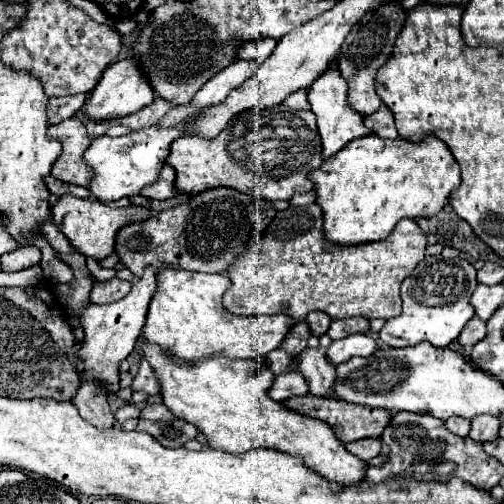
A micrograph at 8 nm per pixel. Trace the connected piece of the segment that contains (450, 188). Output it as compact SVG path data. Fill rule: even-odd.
M371 133L363 139L351 141L335 157L323 161L323 165L315 169L315 173L309 173L309 179L315 183L317 203L323 209L325 237L341 245L359 245L385 239L393 231L393 227L405 217L421 219L437 215L449 201L449 195L455 191L455 187L459 187L461 173L455 157L437 137L407 141L401 137L381 139L379 135Z

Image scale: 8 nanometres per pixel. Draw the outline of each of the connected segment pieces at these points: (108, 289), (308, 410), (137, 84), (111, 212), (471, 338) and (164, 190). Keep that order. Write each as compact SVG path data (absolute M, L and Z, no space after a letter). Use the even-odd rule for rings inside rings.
M113 277L109 281L93 283L91 299L93 299L93 303L113 303L113 301L119 301L123 295L127 295L129 289L131 289L129 281Z
M311 393L303 395L303 397L291 397L285 401L285 405L297 413L303 413L303 415L329 423L331 429L335 431L335 437L341 443L351 443L351 441L359 441L359 439L367 439L367 437L379 437L393 417L393 413L387 413L387 409L371 409L371 407L347 403L337 397L315 397Z
M117 61L113 65L109 65L103 71L101 81L97 83L97 87L91 91L87 105L83 107L83 113L93 119L93 121L105 121L105 119L117 119L117 117L127 117L131 113L137 113L141 109L145 109L147 105L151 105L155 99L151 85L145 81L145 77L141 75L139 67L135 65L135 61Z
M73 195L59 197L59 201L53 205L51 213L53 213L53 223L57 227L61 227L61 233L69 239L69 243L83 255L95 257L95 259L105 259L115 251L115 237L121 227L151 217L151 211L147 207L129 205L129 207L113 209L97 199L79 199Z
M471 317L471 321L463 327L457 341L461 347L471 349L475 343L479 343L485 337L485 331L487 331L487 323L483 323L479 317Z
M165 163L161 173L159 173L159 179L153 185L149 185L147 189L143 189L143 195L149 197L149 199L169 199L169 197L175 197L177 195L177 189L175 189L175 169Z

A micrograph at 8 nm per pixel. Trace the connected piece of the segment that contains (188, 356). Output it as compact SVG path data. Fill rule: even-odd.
M159 269L157 291L149 303L143 337L187 363L211 355L257 359L277 349L295 321L291 321L291 317L283 317L283 313L275 317L235 317L221 305L221 297L227 287L231 287L227 273L209 275L185 269Z

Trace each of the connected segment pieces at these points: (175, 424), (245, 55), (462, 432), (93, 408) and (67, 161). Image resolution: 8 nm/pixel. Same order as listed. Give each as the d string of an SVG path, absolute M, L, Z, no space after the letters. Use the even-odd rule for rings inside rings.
M139 419L137 431L153 435L161 445L165 447L183 447L189 439L195 439L199 429L183 419L173 419L173 421L149 421L149 419Z
M261 37L259 41L247 41L247 45L243 45L239 49L239 59L253 59L253 61L259 61L263 63L275 49L277 41L273 37Z
M451 417L451 419L447 419L447 421L445 421L445 427L447 427L451 433L459 435L459 437L467 437L467 435L469 435L469 421L463 419L463 417Z
M83 381L77 395L73 397L73 403L77 405L83 419L91 421L99 429L107 429L115 425L113 413L107 403L107 391L93 381Z
M77 117L65 119L57 125L51 125L47 133L49 133L49 137L59 139L63 145L63 153L53 163L51 175L65 183L89 185L89 181L93 177L93 169L91 169L91 165L87 165L87 161L83 161L83 153L91 145L91 139L89 139L87 129L81 123L81 119L77 119Z

